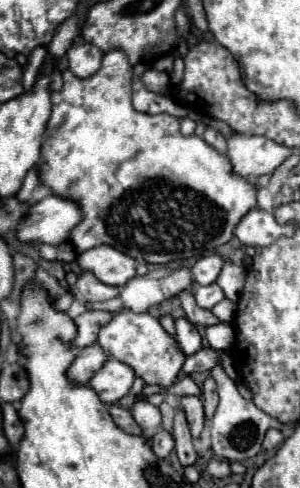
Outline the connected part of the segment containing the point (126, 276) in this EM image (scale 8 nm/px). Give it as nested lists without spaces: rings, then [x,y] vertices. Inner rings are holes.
[[[105,245],[93,247],[77,255],[77,265],[83,271],[93,273],[105,285],[125,285],[135,277],[137,263],[129,255]]]

